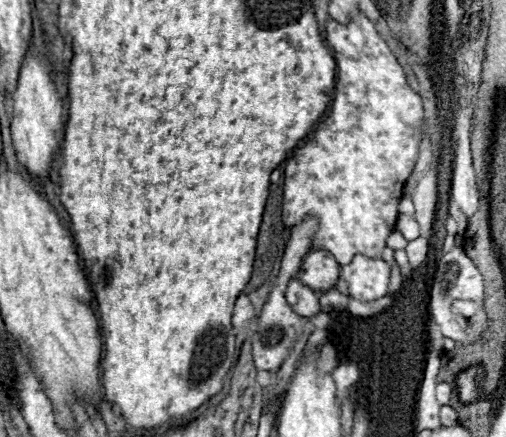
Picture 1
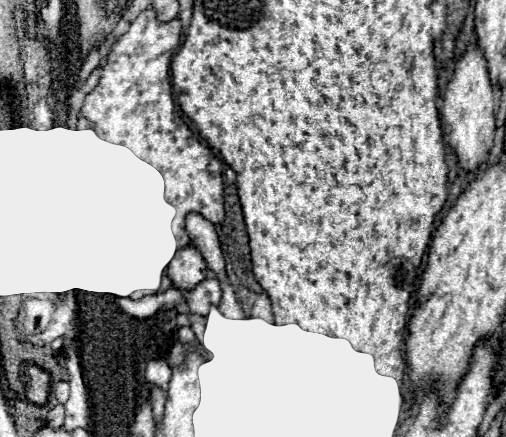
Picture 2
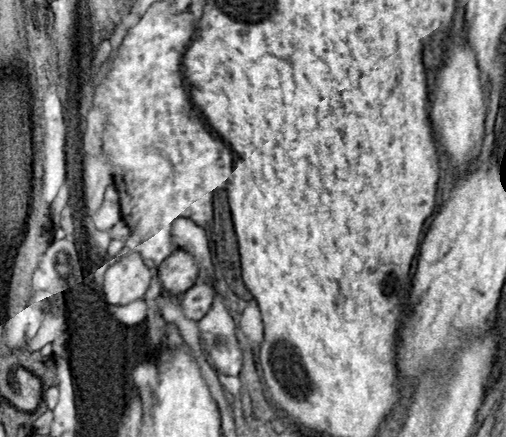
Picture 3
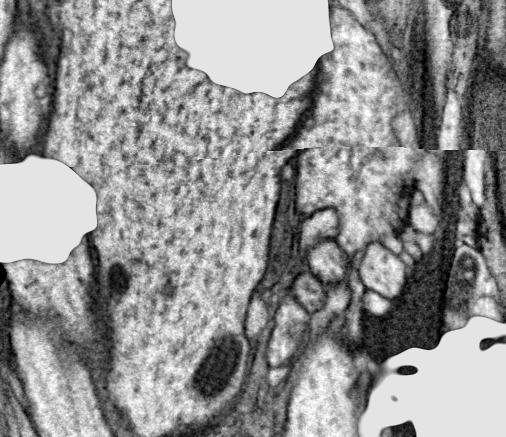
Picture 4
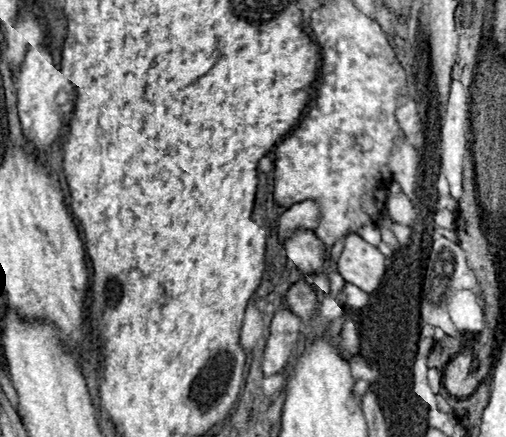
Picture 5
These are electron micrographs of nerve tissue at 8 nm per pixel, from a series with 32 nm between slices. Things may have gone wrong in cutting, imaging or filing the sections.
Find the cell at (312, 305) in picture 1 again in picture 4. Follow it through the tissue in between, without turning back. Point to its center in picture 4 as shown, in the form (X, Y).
(308, 290)

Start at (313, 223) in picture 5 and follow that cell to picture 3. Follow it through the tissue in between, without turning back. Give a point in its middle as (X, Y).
(185, 234)

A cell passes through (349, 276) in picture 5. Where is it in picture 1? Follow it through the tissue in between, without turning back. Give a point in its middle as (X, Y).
(367, 278)

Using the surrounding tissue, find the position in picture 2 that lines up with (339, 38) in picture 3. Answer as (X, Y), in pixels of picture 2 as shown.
(329, 45)

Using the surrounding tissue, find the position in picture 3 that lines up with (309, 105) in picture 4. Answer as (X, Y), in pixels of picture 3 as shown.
(193, 97)

